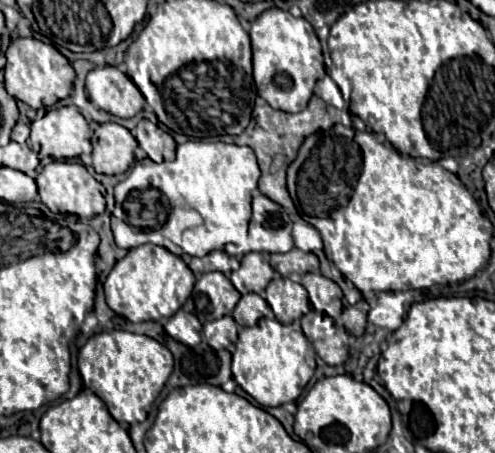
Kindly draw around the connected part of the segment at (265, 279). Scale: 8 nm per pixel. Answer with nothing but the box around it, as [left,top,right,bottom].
[229,252,273,295]

